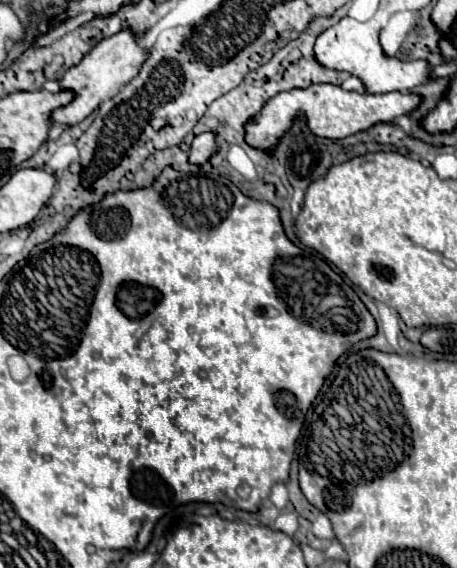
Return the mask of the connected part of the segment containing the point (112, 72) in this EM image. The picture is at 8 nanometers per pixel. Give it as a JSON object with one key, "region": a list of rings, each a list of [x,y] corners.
{"region":[[[123,29],[121,33],[103,39],[97,43],[83,59],[79,65],[71,67],[59,81],[61,91],[73,91],[73,101],[65,107],[59,107],[51,113],[51,123],[53,125],[75,125],[81,123],[85,117],[89,117],[101,101],[107,101],[119,93],[119,89],[129,83],[141,69],[141,63],[147,59],[147,53],[139,47],[137,39],[129,29]]]}

